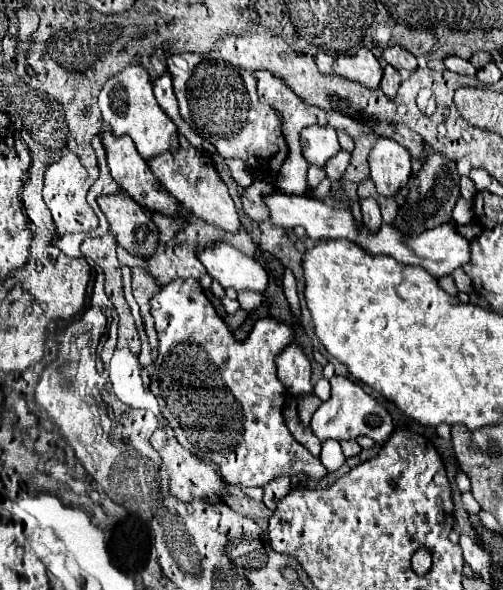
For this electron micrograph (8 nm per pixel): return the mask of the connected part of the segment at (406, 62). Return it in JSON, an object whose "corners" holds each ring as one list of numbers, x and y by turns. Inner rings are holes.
{"corners":[[392,46,390,50,386,50,386,52,382,54,382,58,384,58,390,66,394,66,394,68,398,68,398,70,400,70,400,68,406,68,406,70,414,72,414,70,418,68,414,54,410,54,410,52,404,50,402,46]]}

